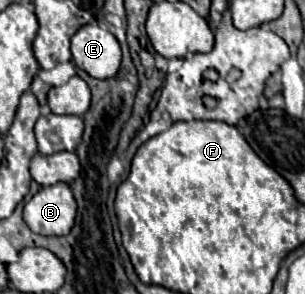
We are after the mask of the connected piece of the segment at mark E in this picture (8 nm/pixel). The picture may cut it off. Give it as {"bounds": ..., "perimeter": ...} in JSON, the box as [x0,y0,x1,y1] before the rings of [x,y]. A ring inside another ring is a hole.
{"bounds":[72,24,122,80],"perimeter":[[[98,24],[82,26],[72,38],[72,62],[92,78],[106,80],[118,74],[122,60],[118,40]]]}

